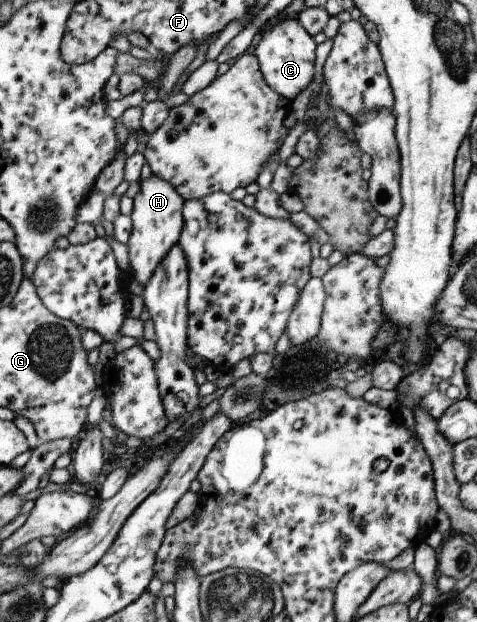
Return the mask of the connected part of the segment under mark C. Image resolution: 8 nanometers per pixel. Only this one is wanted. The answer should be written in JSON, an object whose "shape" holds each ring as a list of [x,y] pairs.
{"shape":[[[285,19],[261,34],[254,55],[258,57],[263,76],[274,91],[282,97],[292,100],[297,97],[315,75],[315,51],[317,43],[307,32],[299,19]]]}

